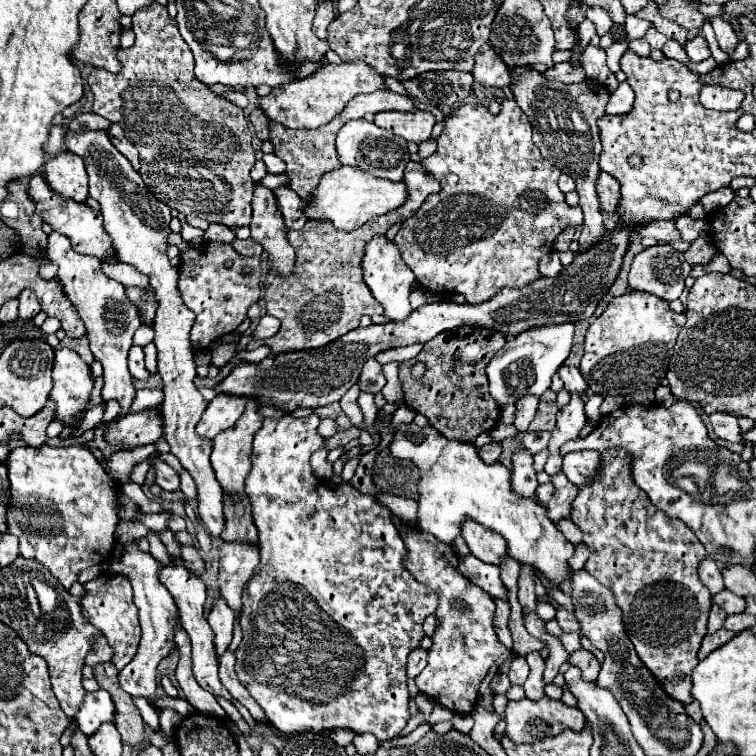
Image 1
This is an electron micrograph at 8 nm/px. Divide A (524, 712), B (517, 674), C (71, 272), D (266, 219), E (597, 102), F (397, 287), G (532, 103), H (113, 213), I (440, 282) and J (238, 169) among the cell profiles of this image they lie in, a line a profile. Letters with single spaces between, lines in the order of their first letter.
A
B
C
D
E G
F
H
I
J

